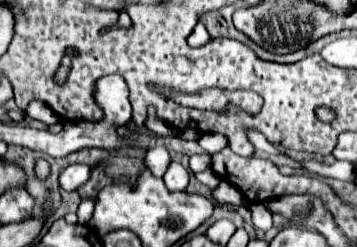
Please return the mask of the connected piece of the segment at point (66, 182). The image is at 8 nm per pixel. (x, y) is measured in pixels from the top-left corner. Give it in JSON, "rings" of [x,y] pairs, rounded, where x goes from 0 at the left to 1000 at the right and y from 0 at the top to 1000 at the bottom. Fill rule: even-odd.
{"rings":[[[210,660],[193,668],[171,709],[165,709],[165,749],[182,773],[216,773],[227,749],[238,749],[255,725],[255,676],[238,660]]]}

